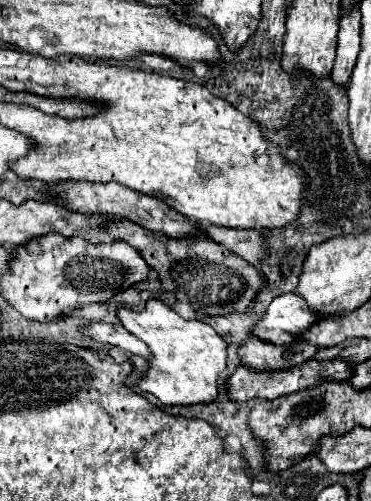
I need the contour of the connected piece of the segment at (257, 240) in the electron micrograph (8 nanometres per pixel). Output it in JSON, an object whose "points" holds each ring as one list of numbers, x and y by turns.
{"points":[[198,224,198,228,206,238,220,242,224,248,232,250,236,256,244,258,250,264,258,262,264,256,262,244,266,244,266,238,264,232,260,230,232,230,232,228,216,228,202,224]]}

